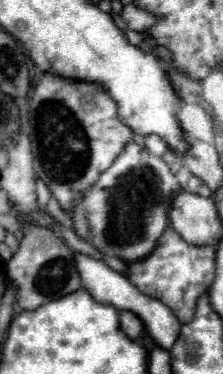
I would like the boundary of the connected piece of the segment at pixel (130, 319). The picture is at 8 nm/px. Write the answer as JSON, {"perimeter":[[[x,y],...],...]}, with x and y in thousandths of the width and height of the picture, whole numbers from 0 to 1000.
{"perimeter":[[[561,829],[534,834],[534,856],[543,856],[543,877],[552,877],[552,888],[561,888],[578,904],[614,909],[614,904],[641,898],[650,872],[641,872],[641,861],[632,861],[596,834],[561,834]]]}

